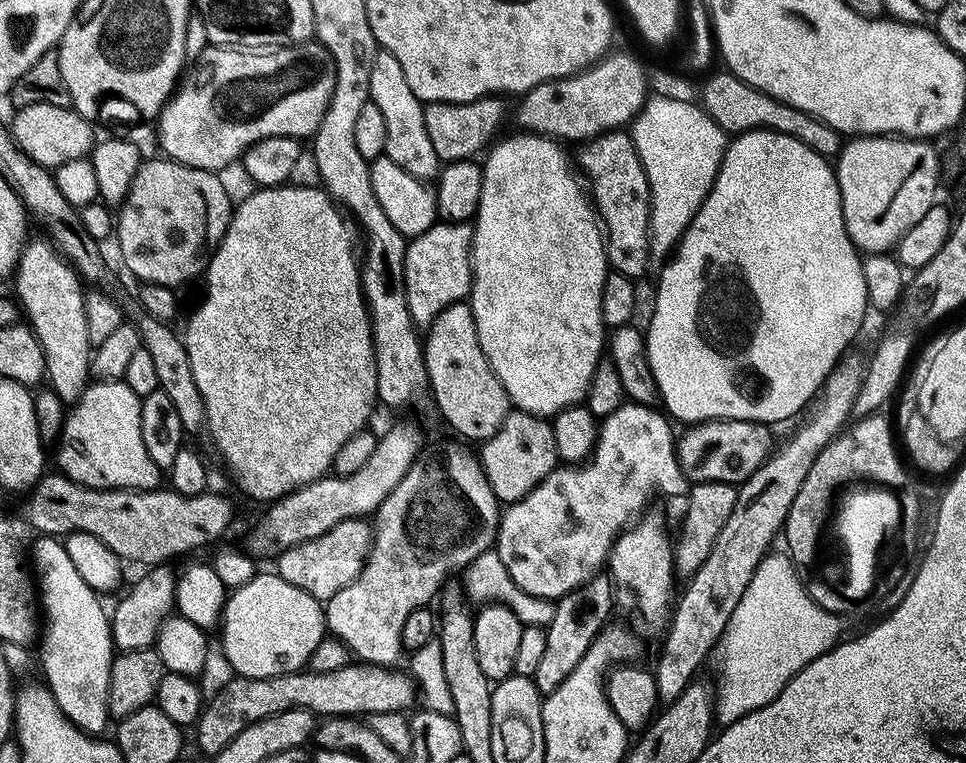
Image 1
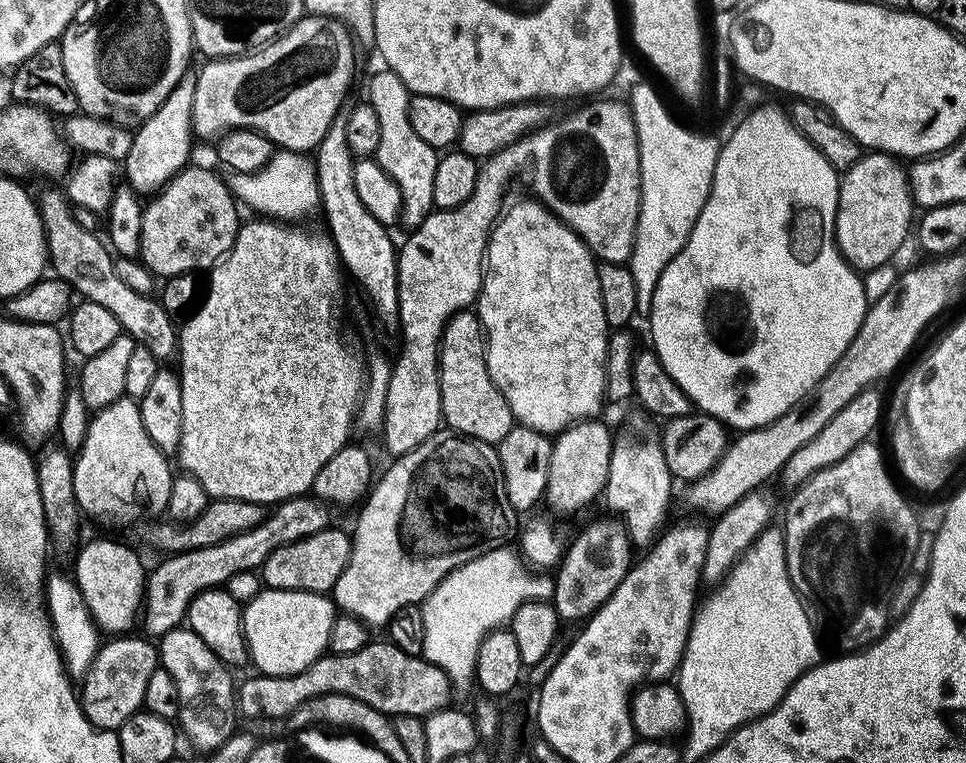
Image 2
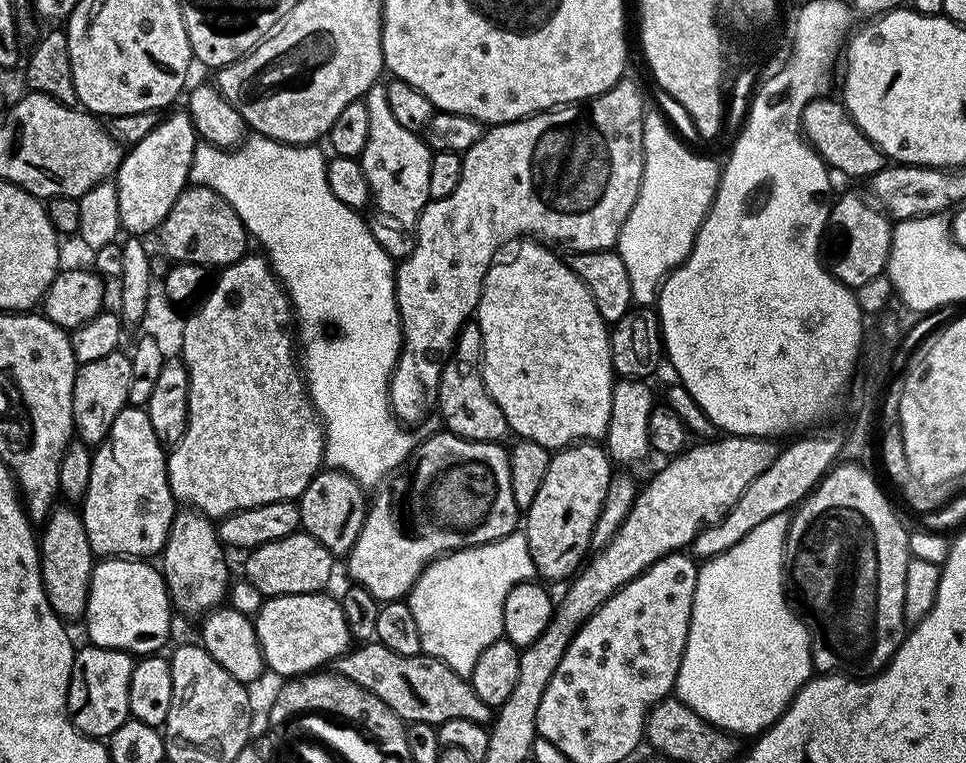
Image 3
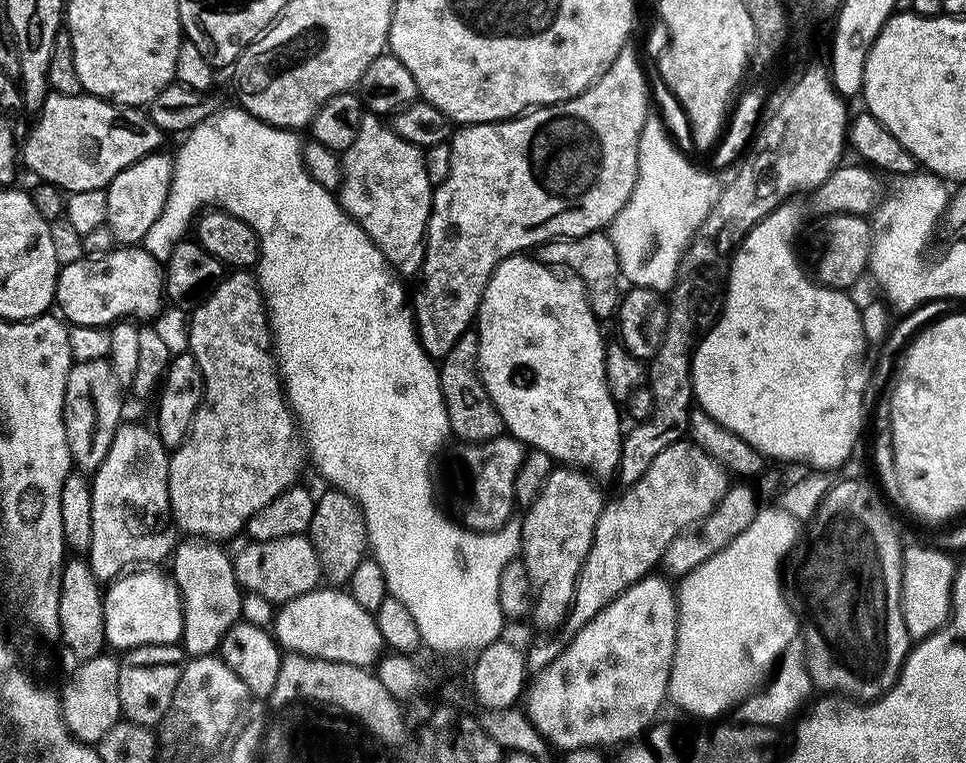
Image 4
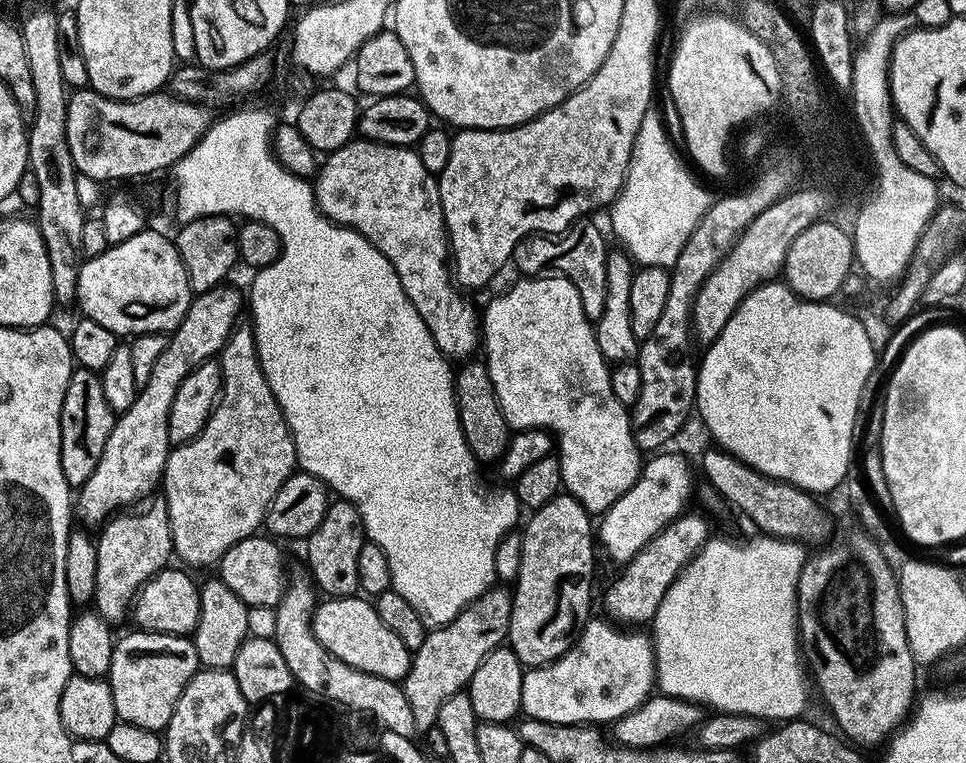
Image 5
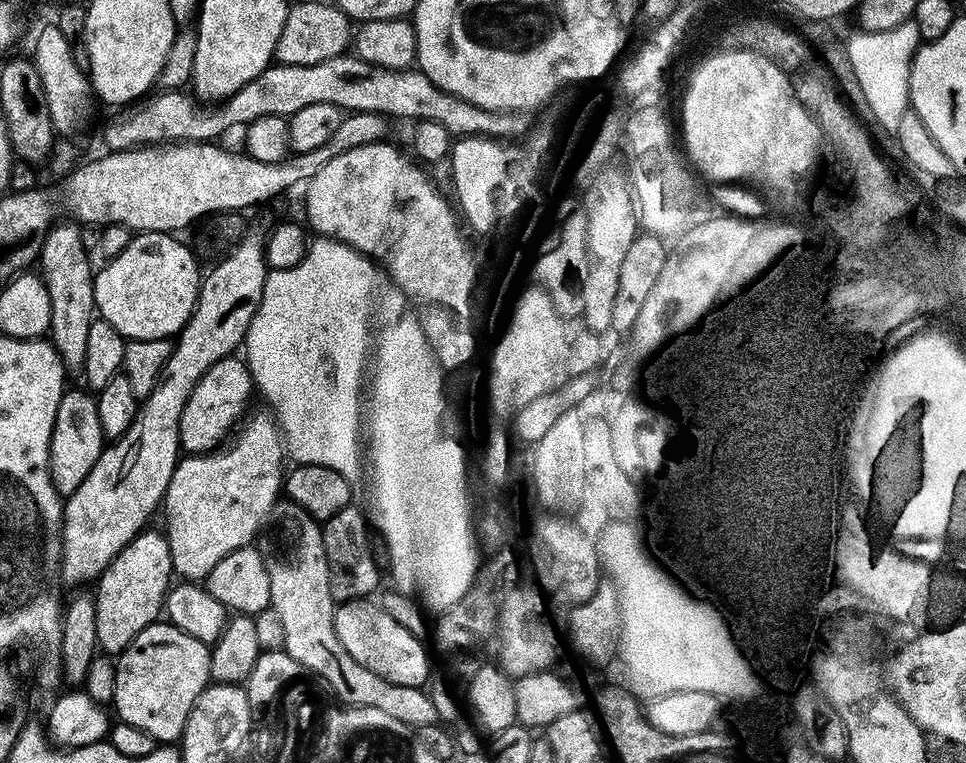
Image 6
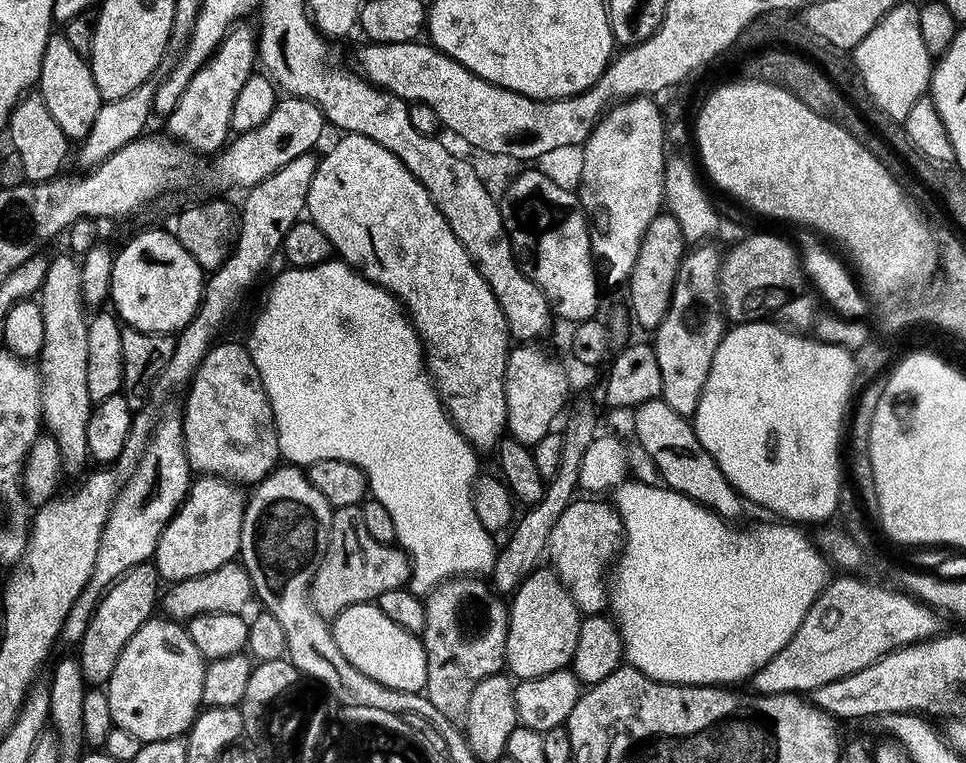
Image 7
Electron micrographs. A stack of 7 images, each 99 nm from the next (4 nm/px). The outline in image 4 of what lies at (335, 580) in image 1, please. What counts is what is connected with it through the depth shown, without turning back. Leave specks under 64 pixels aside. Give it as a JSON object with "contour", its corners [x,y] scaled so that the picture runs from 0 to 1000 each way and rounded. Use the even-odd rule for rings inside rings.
{"contour":[[[318,701],[297,702],[280,710],[262,708],[254,714],[254,718],[242,729],[244,764],[253,776],[271,779],[271,784],[275,784],[284,794],[289,794],[322,776],[332,764],[329,726]]]}

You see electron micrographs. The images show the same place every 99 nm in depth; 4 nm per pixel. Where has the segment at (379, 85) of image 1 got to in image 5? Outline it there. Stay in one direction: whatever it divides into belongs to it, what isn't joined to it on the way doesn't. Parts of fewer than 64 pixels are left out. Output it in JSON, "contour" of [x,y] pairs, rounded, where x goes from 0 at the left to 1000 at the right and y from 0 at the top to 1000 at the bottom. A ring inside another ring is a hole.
{"contour":[[[365,181],[349,199],[339,201],[336,210],[340,211],[330,216],[325,236],[327,267],[332,280],[347,294],[353,294],[355,299],[364,299],[378,309],[402,339],[404,349],[408,349],[412,370],[421,374],[424,366],[439,367],[443,362],[443,383],[439,377],[422,375],[420,391],[424,391],[424,396],[429,396],[429,406],[437,412],[437,422],[441,422],[441,433],[445,433],[458,465],[468,474],[483,473],[498,450],[499,419],[495,404],[493,409],[492,401],[480,389],[483,387],[474,376],[466,350],[464,303],[460,295],[452,232],[441,223],[432,198],[427,194],[409,194],[376,181]]]}

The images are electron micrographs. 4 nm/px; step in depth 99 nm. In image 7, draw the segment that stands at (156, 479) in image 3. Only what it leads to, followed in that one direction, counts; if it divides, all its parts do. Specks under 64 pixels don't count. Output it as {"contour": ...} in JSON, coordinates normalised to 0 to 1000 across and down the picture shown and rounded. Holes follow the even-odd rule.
{"contour":[[[157,737],[139,742],[109,773],[95,802],[89,831],[85,831],[81,845],[81,864],[88,898],[111,898],[112,890],[118,883],[118,873],[122,873],[126,852],[130,852],[130,841],[135,841],[135,836],[139,836],[139,831],[143,831],[143,826],[147,826],[147,820],[158,811],[160,802],[157,801],[160,797],[163,801],[167,776],[168,761],[161,752],[160,738]]]}

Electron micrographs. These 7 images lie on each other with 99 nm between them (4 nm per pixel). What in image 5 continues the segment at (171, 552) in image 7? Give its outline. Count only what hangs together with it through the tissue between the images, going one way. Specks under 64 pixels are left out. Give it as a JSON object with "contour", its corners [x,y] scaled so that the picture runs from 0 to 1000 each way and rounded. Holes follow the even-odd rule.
{"contour":[[[245,427],[240,431],[240,436],[236,439],[236,447],[232,450],[232,457],[228,461],[226,476],[228,478],[227,526],[219,539],[216,540],[215,550],[211,554],[211,561],[207,567],[200,577],[195,577],[192,582],[183,582],[175,591],[174,604],[170,612],[168,625],[168,641],[170,640],[168,654],[174,662],[174,678],[176,679],[176,695],[178,696],[178,721],[181,733],[196,746],[215,744],[218,739],[219,743],[227,740],[228,734],[234,726],[234,721],[238,721],[238,716],[251,710],[251,705],[266,701],[267,693],[272,688],[273,676],[277,671],[277,664],[284,653],[284,647],[288,647],[292,632],[296,632],[296,626],[300,626],[302,620],[307,617],[308,613],[302,566],[298,562],[296,548],[288,532],[288,522],[284,522],[284,511],[280,511],[280,501],[275,501],[275,490],[271,485],[267,459],[265,457],[265,438],[260,429],[254,427],[252,430],[252,427]]]}

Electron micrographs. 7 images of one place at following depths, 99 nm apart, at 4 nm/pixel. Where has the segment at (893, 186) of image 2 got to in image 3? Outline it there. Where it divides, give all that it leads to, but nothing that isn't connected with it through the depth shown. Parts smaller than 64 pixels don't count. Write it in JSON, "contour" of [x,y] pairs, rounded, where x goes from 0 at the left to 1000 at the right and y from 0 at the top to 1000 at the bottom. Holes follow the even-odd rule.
{"contour":[[[878,252],[870,257],[859,273],[859,288],[874,308],[874,326],[870,337],[859,346],[859,355],[866,367],[885,380],[896,374],[902,366],[916,360],[919,334],[922,328],[924,290],[906,266],[893,262],[890,257]]]}

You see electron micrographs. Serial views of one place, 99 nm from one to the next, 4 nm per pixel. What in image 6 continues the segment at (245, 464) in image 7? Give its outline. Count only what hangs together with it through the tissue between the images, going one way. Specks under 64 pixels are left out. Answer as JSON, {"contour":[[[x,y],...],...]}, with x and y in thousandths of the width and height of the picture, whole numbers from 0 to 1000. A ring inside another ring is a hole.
{"contour":[[[241,464],[222,474],[222,480],[217,480],[217,485],[213,485],[213,490],[209,490],[209,495],[201,506],[186,544],[187,588],[195,595],[210,595],[220,591],[235,578],[238,567],[258,539],[257,523],[261,514],[263,519],[261,486],[247,465]]]}

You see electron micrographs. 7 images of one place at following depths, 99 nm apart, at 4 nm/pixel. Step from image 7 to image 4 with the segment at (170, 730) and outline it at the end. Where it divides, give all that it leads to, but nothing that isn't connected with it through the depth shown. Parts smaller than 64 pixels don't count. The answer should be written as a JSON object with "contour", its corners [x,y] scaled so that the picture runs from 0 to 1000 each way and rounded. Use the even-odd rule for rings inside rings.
{"contour":[[[181,844],[131,851],[122,878],[122,915],[127,942],[138,944],[140,949],[165,950],[176,928],[192,869],[189,848]]]}

